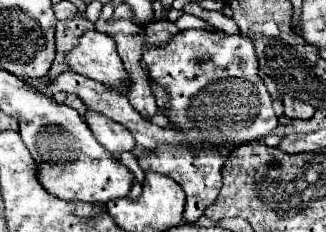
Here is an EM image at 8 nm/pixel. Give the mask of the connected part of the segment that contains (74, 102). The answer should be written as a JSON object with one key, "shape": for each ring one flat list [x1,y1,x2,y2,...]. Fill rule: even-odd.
{"shape":[[56,93,54,99,56,99,58,103,64,103,64,105,68,105,68,107,76,109,76,111,84,117,84,113,86,113,86,105,80,101,80,97,76,97,76,95,72,95,72,93]]}

